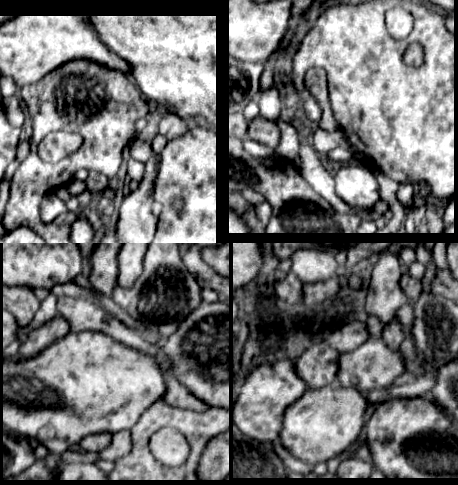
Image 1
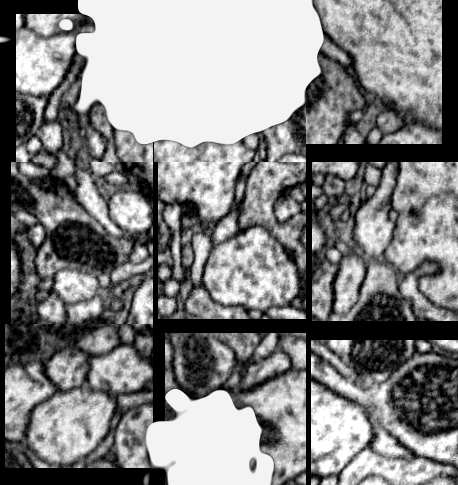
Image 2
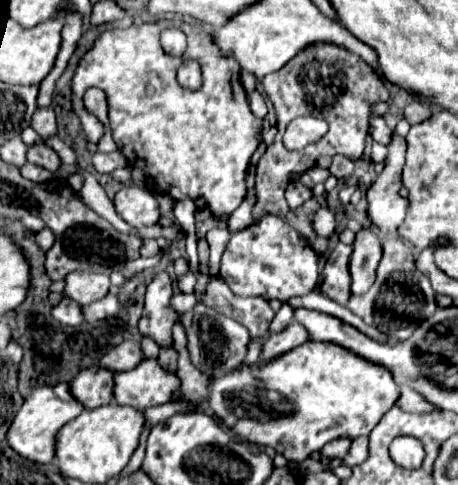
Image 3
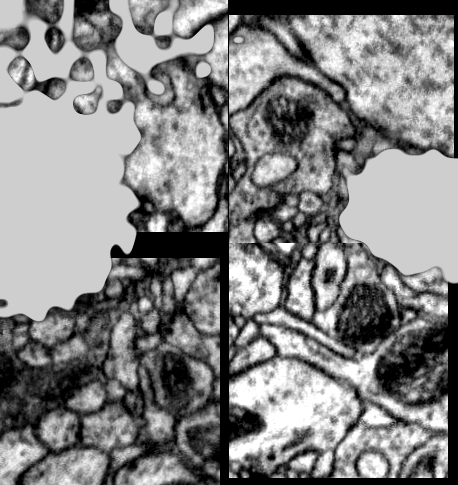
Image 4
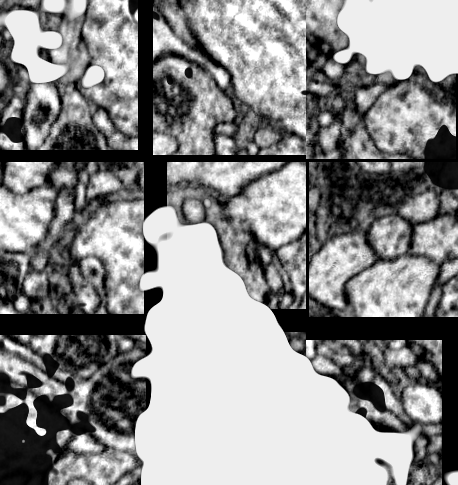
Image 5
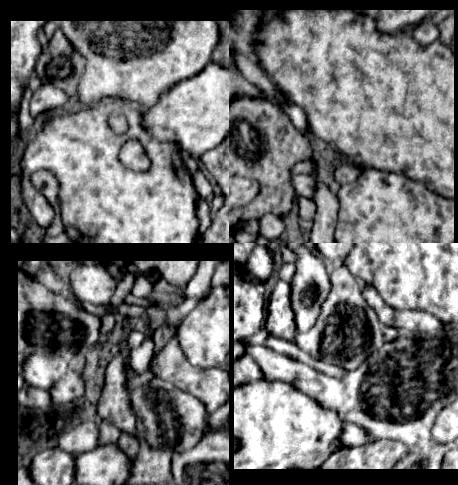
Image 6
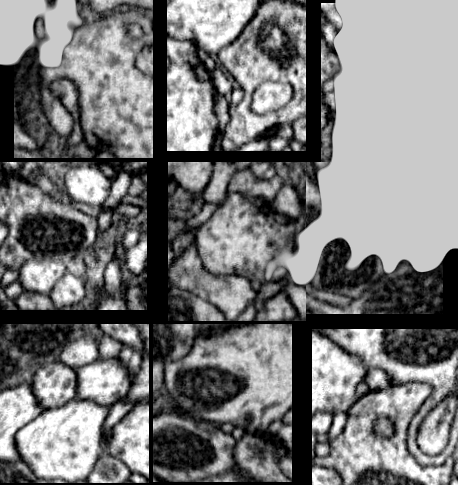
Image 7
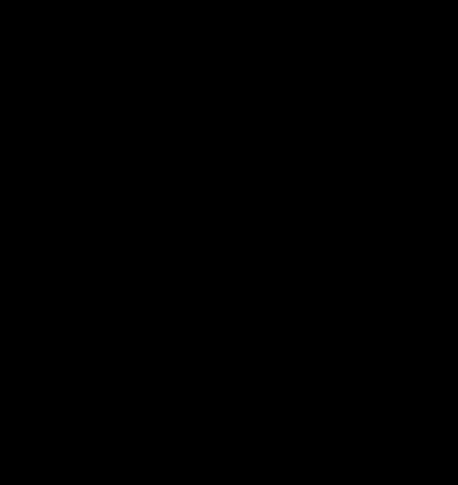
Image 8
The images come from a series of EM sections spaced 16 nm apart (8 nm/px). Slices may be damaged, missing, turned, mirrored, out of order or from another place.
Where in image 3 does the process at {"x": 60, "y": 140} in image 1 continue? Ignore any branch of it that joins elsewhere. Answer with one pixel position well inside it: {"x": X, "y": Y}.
{"x": 303, "y": 132}

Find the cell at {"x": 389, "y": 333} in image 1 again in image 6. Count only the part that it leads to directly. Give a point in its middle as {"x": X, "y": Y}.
{"x": 127, "y": 442}

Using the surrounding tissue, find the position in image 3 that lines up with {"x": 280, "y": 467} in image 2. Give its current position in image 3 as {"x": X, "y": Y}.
{"x": 304, "y": 440}

